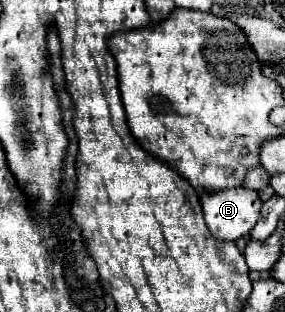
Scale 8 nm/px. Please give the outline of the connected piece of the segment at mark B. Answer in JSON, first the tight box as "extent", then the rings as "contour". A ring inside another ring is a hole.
{"extent":[199,186,261,242],"contour":[[[245,186],[213,190],[213,194],[201,190],[199,202],[211,234],[217,240],[227,242],[249,236],[249,230],[257,224],[261,212],[261,200],[257,192]]]}

